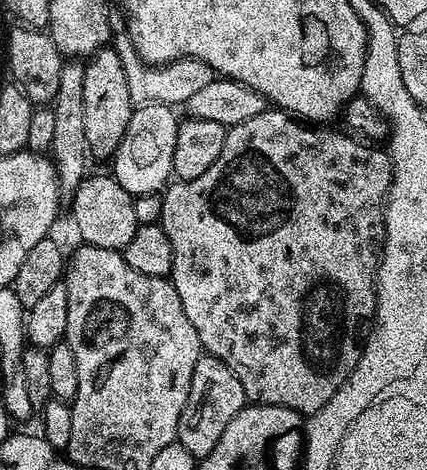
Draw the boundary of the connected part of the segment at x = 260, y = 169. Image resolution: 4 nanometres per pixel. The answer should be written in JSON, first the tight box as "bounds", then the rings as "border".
{"bounds":[157,108,391,416],"border":[[[266,108],[259,115],[250,116],[249,120],[228,129],[221,156],[213,160],[213,165],[202,176],[197,176],[197,180],[172,181],[162,191],[163,203],[157,218],[165,236],[169,236],[169,244],[173,244],[173,268],[169,280],[175,285],[181,308],[185,308],[185,316],[189,316],[189,324],[197,328],[200,347],[220,358],[229,372],[241,380],[248,403],[293,408],[301,416],[310,416],[325,408],[325,404],[333,400],[333,392],[345,384],[353,368],[357,368],[357,360],[361,360],[363,345],[375,322],[375,277],[379,275],[379,260],[385,249],[383,214],[387,210],[387,194],[391,191],[391,156],[386,149],[378,150],[375,147],[378,145],[368,144],[350,133],[338,134],[327,129],[331,128],[304,124],[298,117],[278,108]]]}

